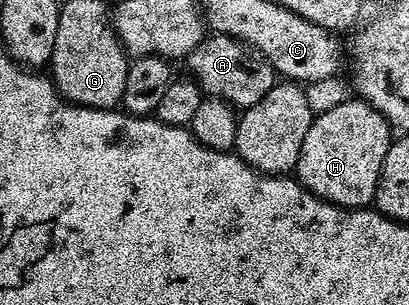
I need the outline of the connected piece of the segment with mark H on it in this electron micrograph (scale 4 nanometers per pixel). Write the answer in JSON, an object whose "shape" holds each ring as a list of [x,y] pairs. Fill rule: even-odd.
{"shape":[[[358,98],[343,100],[312,119],[294,175],[308,192],[338,208],[366,208],[374,201],[381,162],[392,139],[391,125],[373,105]]]}

